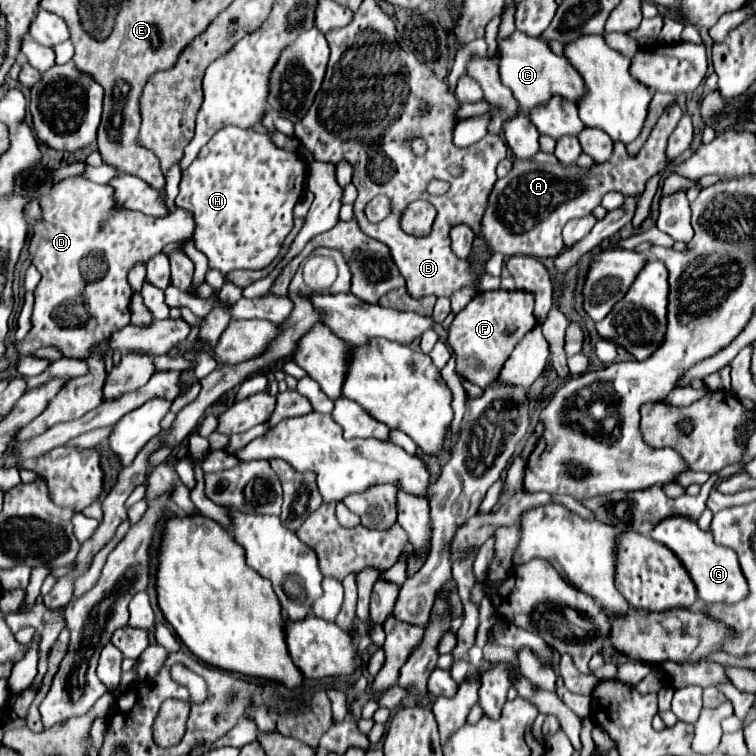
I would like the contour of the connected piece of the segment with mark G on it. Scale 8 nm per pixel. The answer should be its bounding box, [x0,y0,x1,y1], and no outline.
[650,516,748,604]

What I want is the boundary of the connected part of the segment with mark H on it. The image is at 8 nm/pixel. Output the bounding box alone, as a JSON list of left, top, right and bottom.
[176,126,308,274]

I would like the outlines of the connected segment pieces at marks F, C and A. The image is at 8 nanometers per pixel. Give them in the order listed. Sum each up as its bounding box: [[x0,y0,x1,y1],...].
[[450,290,536,386],[498,30,586,112],[482,104,682,256]]

